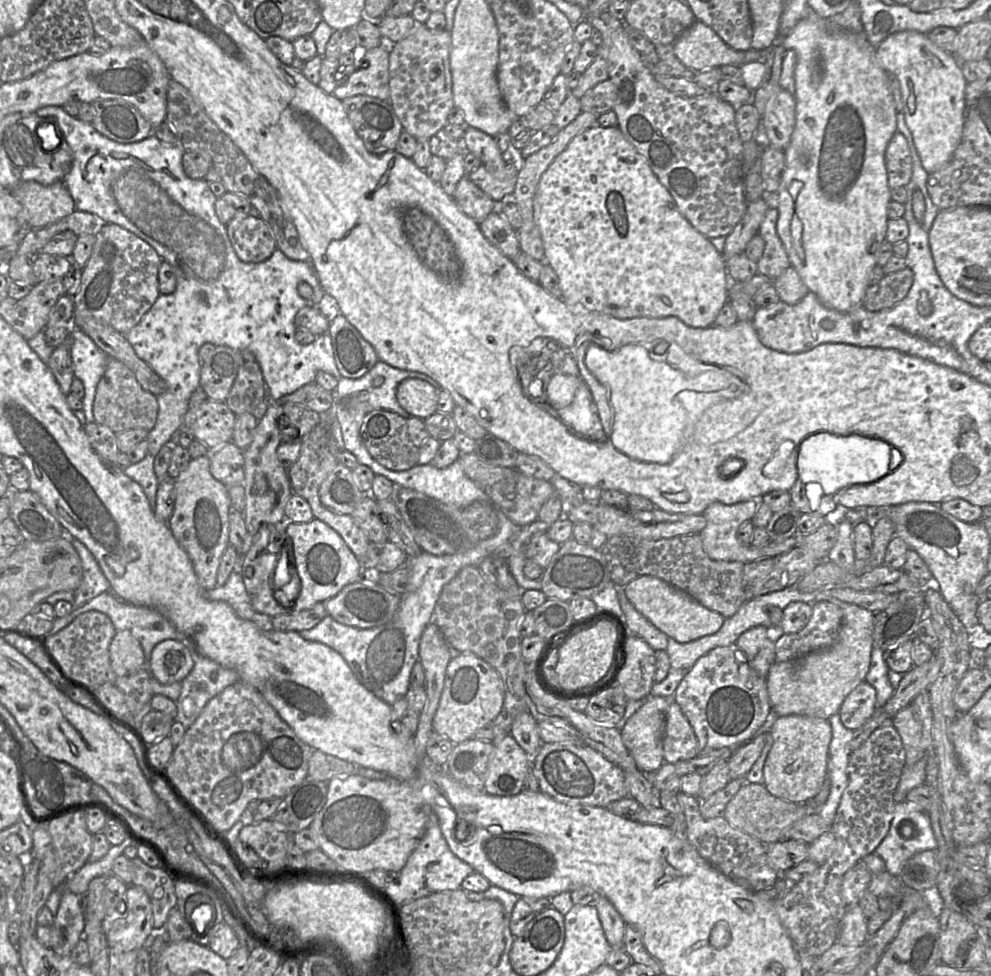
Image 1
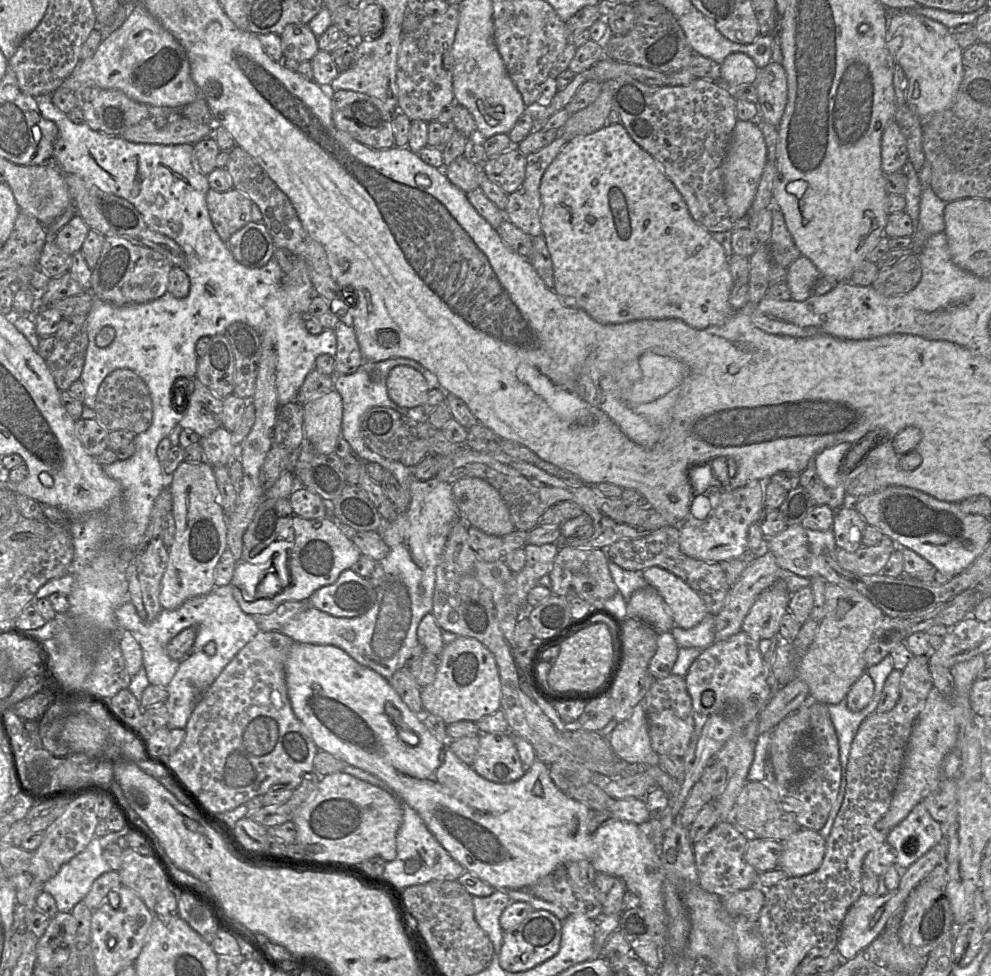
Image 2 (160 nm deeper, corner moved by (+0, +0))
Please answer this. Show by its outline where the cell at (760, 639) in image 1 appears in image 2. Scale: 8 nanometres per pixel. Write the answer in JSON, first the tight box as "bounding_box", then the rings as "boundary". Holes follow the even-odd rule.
{"bounding_box":[741,578,791,639],"boundary":[[[780,578],[764,590],[745,616],[741,631],[755,639],[770,639],[779,636],[779,625],[788,611],[791,593]]]}

